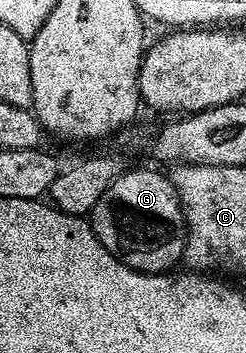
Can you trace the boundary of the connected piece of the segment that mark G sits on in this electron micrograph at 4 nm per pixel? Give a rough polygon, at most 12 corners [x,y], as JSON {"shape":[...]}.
{"shape":[[125,169],[92,231],[143,274],[183,259],[188,227],[167,173]]}

